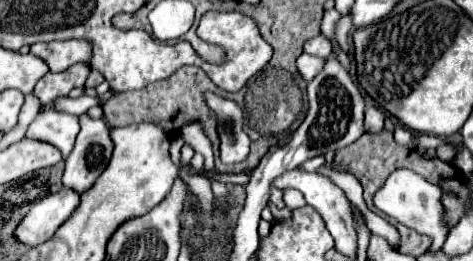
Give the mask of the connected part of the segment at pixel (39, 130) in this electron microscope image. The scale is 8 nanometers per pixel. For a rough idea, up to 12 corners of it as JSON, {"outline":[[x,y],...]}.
{"outline":[[42,107],[27,136],[55,144],[65,158],[79,132],[77,116]]}

